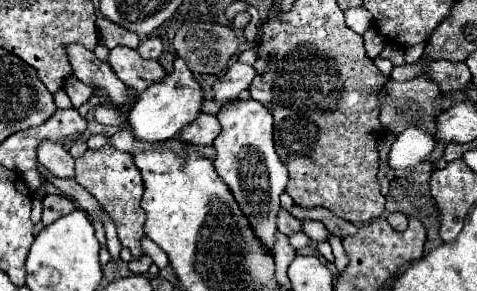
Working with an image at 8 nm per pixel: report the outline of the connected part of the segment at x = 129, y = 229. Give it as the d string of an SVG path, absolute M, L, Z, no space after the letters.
M104 144L100 148L88 148L80 158L76 158L74 180L88 192L94 192L94 198L114 220L118 238L122 246L130 250L132 258L144 256L144 250L140 246L144 238L144 220L146 220L144 210L140 208L140 198L144 194L144 182L142 182L138 168L134 166L132 156L128 152L116 150L112 144Z

